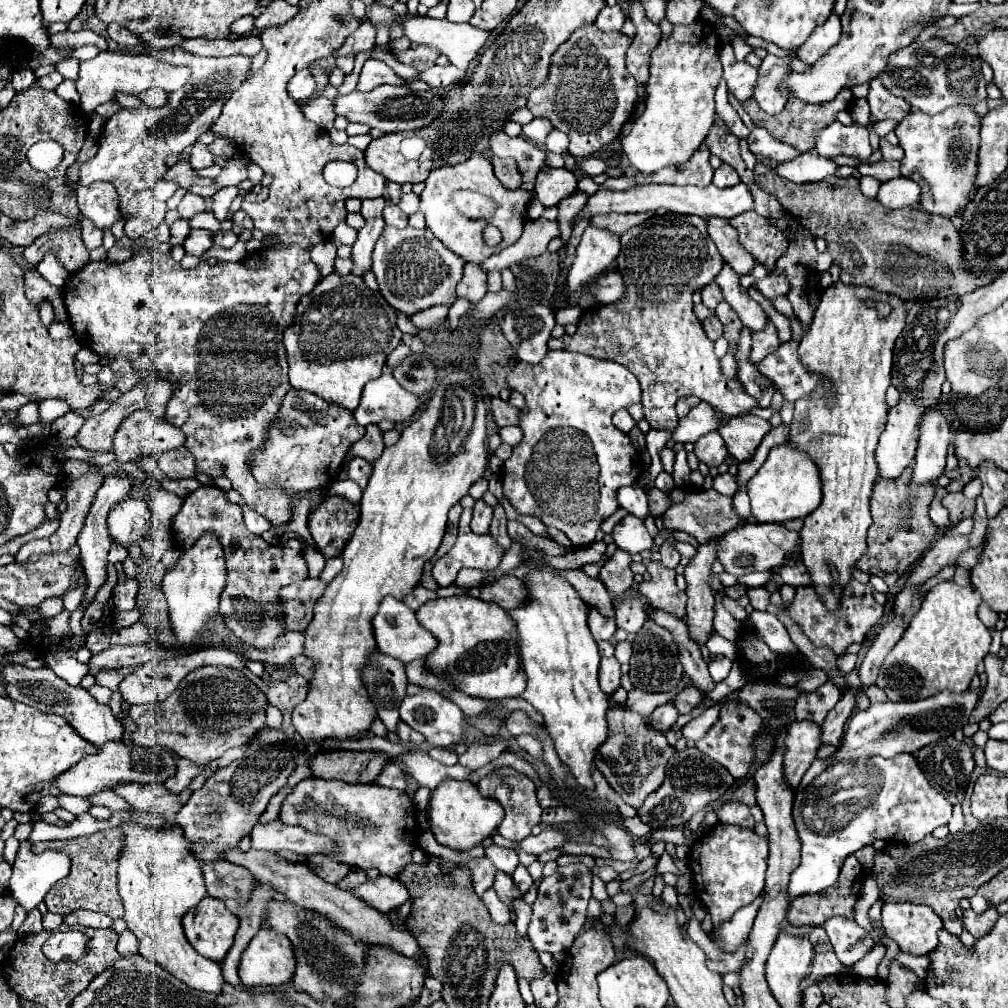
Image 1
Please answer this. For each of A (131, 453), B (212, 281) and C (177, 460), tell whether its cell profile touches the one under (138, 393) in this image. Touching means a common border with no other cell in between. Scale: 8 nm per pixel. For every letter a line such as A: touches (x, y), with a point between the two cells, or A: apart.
A: touches (121, 424)
B: touches (144, 380)
C: apart

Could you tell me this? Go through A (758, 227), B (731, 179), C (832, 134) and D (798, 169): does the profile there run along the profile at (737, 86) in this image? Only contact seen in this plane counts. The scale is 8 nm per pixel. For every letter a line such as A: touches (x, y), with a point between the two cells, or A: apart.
A: apart
B: apart
C: apart
D: apart

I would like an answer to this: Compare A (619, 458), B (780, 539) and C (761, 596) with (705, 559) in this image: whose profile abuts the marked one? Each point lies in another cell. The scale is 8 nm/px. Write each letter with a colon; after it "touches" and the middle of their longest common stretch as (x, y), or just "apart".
A: apart
B: touches (716, 549)
C: apart

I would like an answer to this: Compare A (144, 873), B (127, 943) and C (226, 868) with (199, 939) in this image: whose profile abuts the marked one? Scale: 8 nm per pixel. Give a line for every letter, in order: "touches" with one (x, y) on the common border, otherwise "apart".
A: touches (187, 938)
B: apart
C: touches (223, 903)

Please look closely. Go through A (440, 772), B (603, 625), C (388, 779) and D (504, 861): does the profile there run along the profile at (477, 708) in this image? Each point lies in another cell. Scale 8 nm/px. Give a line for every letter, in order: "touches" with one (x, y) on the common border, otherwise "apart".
A: apart
B: apart
C: apart
D: apart

